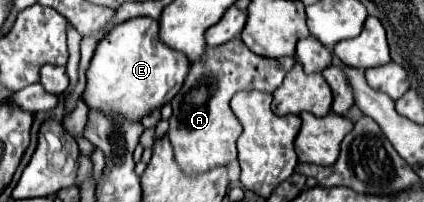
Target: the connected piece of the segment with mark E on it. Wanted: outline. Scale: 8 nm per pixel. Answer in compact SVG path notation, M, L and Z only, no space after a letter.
M135 17L115 25L95 49L87 69L87 107L103 113L117 113L127 119L141 119L143 115L161 109L181 89L189 71L185 53L173 51L159 39L159 21L151 17Z

